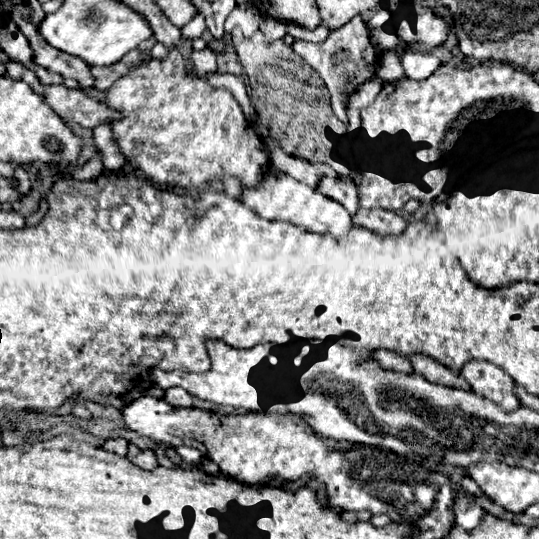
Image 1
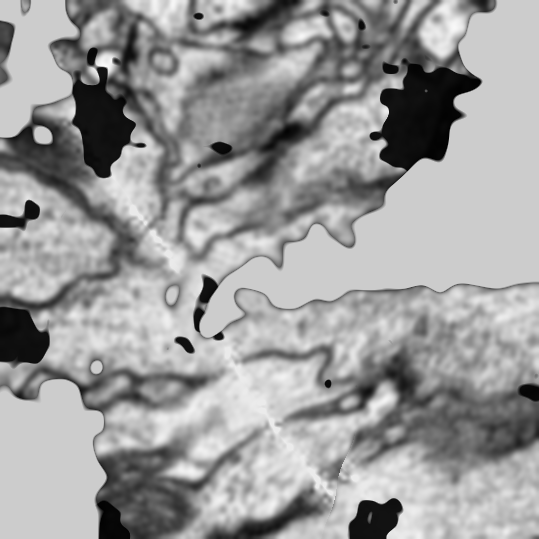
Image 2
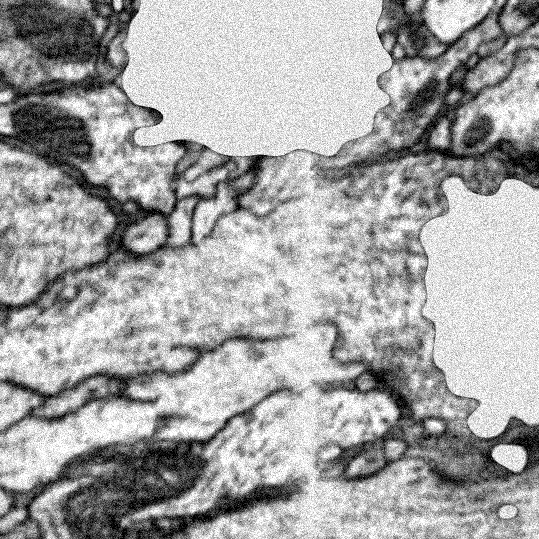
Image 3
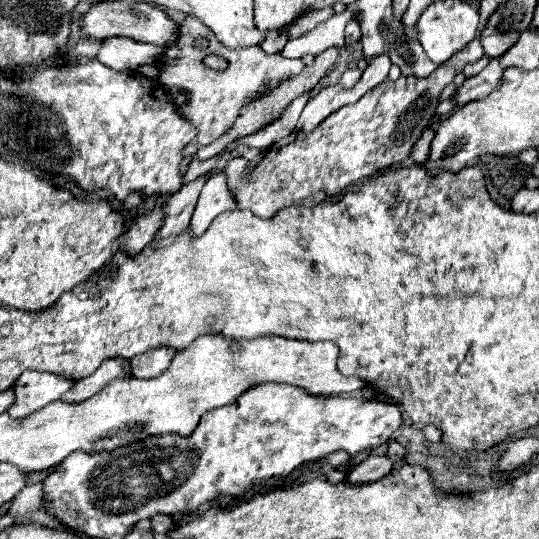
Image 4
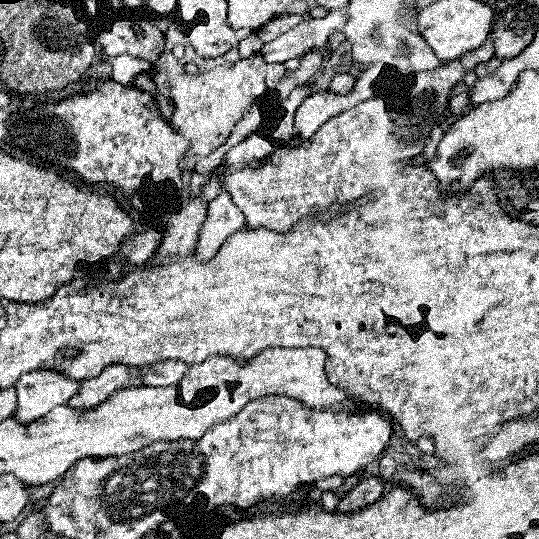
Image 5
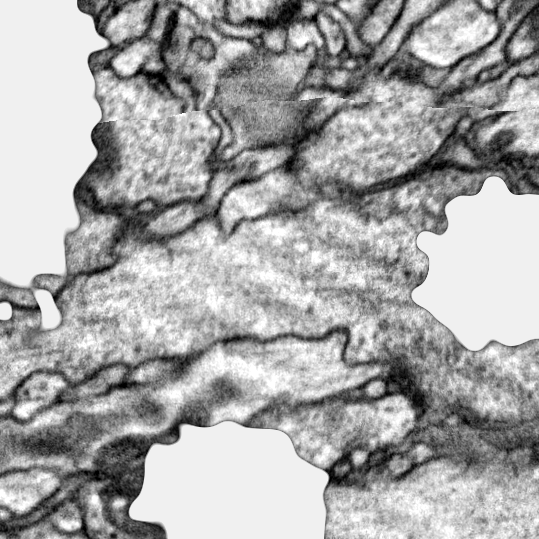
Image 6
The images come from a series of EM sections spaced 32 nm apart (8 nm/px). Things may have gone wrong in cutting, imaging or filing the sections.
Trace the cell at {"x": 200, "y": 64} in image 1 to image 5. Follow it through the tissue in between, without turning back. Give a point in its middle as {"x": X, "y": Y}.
{"x": 344, "y": 83}

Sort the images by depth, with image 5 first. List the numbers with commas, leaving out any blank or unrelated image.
5, 4, 3, 2, 6, 1

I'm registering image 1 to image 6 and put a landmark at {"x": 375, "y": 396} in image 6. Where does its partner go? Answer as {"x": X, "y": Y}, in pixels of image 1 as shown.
{"x": 175, "y": 403}

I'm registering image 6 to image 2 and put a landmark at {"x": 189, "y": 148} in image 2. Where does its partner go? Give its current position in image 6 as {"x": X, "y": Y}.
{"x": 241, "y": 131}

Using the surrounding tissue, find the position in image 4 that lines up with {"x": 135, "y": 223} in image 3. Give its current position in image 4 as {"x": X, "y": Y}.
{"x": 138, "y": 217}

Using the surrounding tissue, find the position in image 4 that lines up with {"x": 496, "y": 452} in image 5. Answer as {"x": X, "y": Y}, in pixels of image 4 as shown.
{"x": 506, "y": 464}

